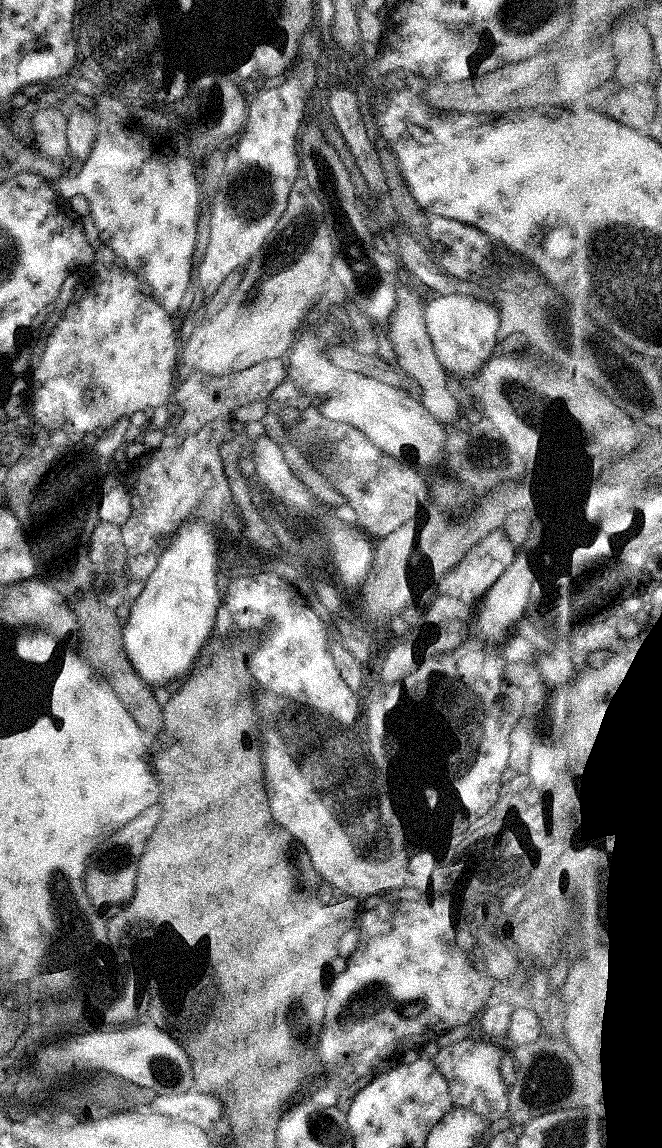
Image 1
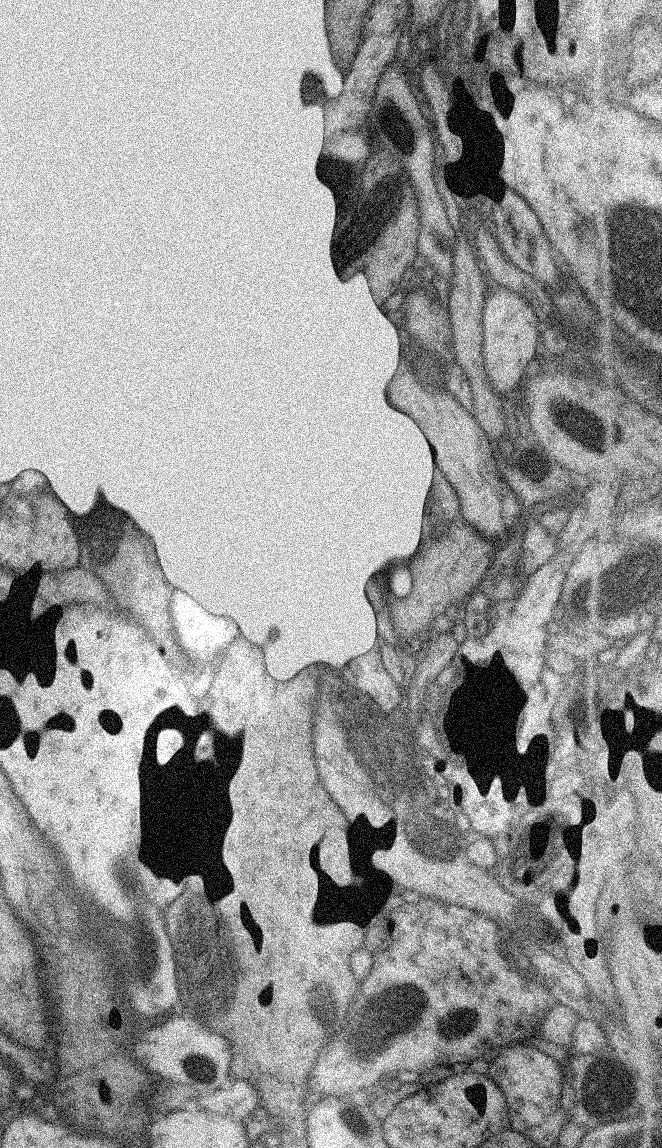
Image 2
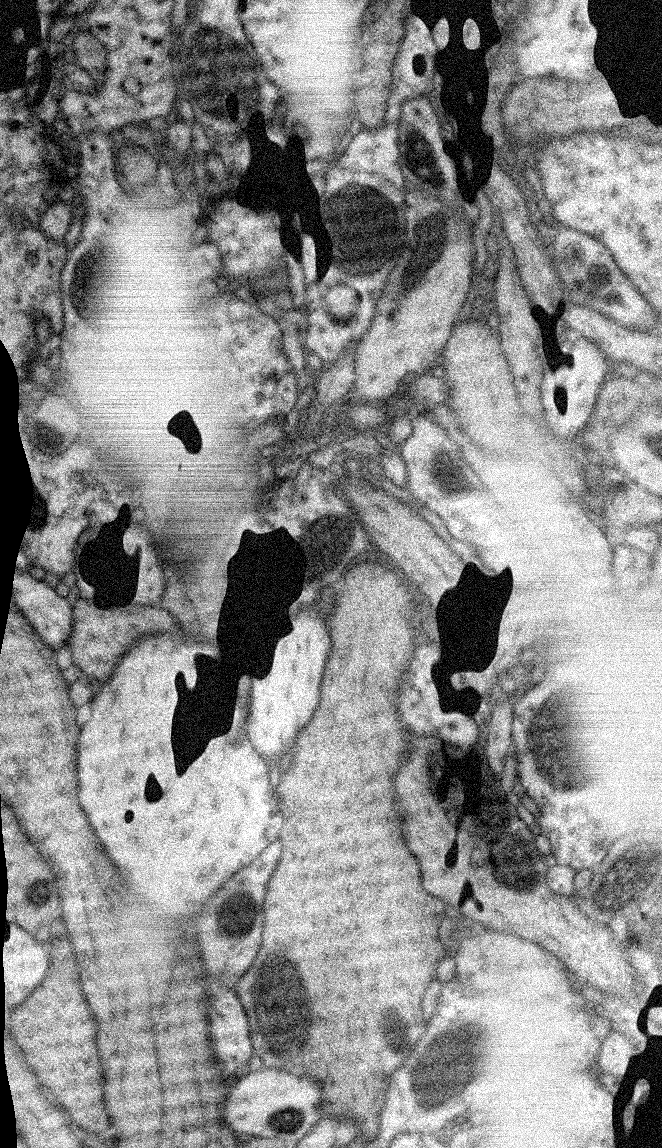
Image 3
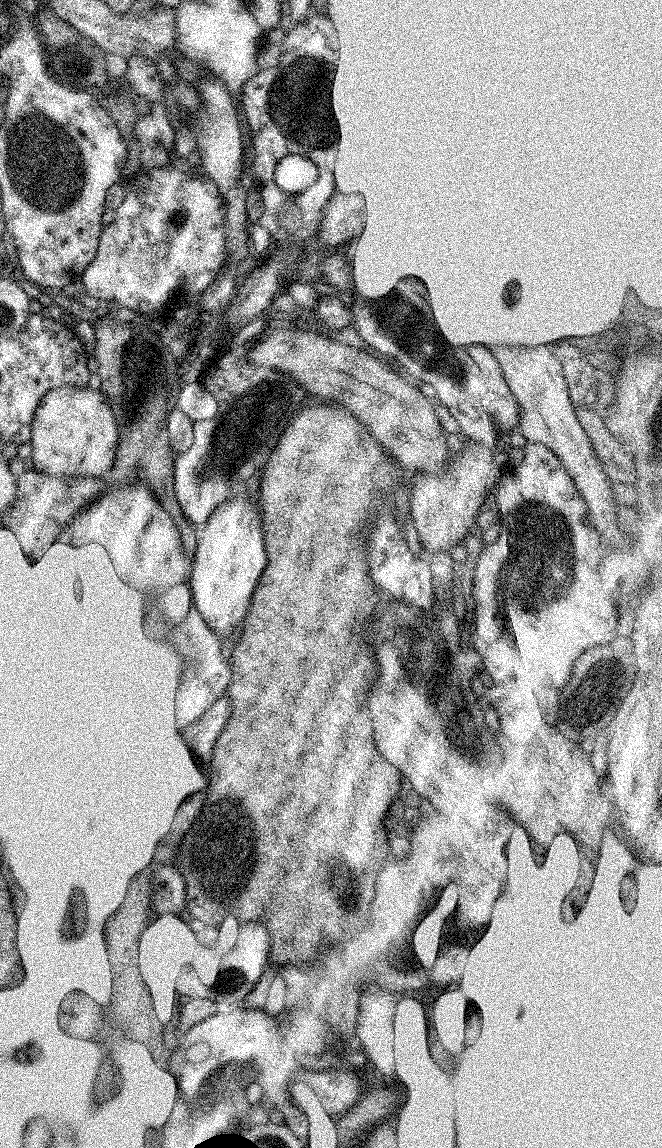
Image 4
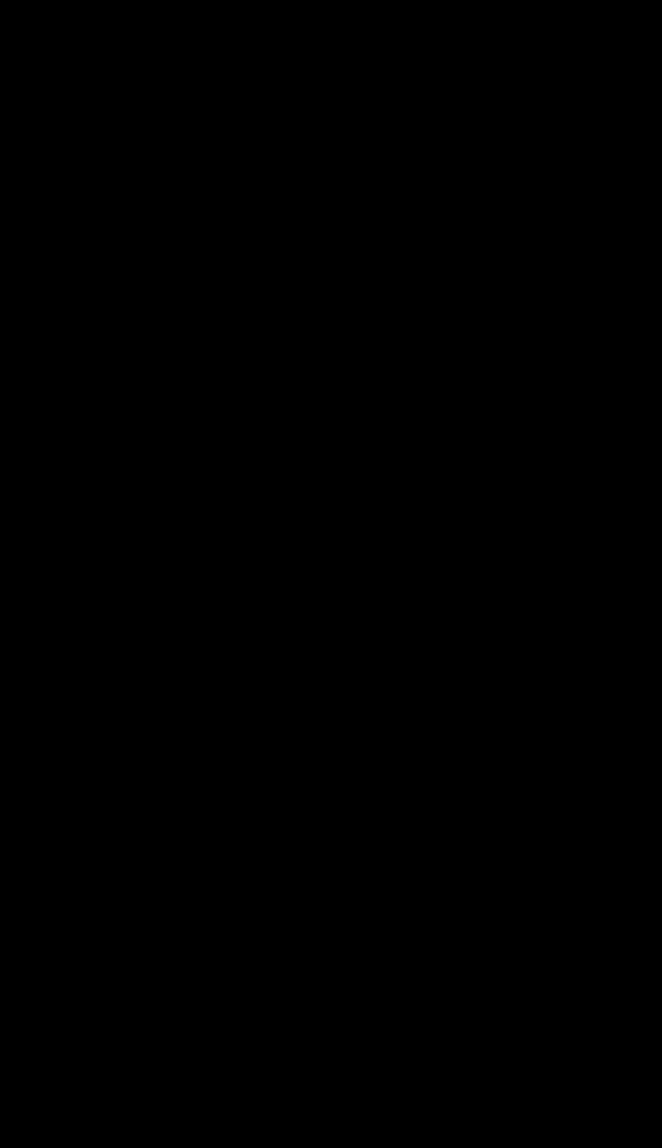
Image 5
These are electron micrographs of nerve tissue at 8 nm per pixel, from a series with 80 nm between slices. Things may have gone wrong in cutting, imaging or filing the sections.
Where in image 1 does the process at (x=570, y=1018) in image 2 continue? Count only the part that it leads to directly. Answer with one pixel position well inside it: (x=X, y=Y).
(x=495, y=1021)

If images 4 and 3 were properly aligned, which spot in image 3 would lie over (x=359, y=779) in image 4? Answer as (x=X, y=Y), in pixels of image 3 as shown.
(x=406, y=916)

